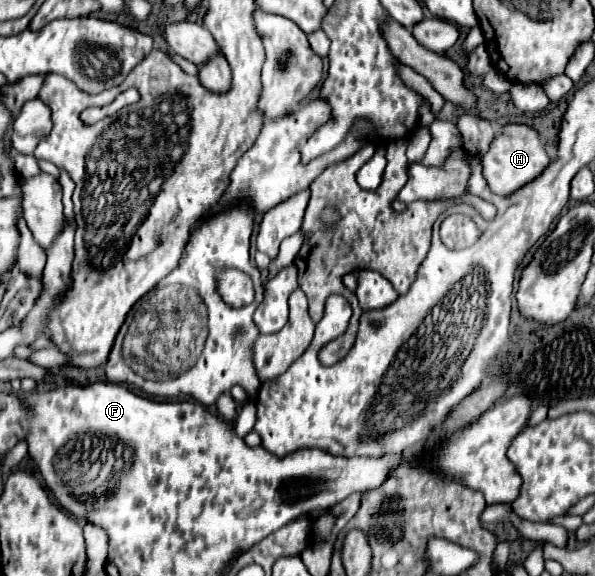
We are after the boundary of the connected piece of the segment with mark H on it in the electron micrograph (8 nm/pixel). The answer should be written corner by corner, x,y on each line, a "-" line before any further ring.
512,123
512,125
504,125
500,133
496,133
496,137
490,143
490,149
480,157
480,163
488,187
498,195
508,195
514,189
538,177
544,171
544,167
550,163
550,159
546,155
546,145
540,139
538,131
534,131
528,125

